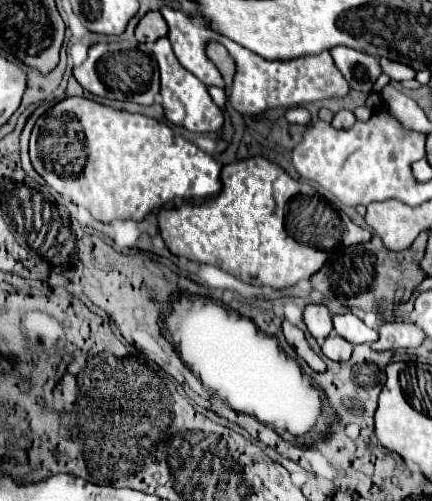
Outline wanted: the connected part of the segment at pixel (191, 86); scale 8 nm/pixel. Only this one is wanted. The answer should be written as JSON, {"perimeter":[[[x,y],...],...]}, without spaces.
{"perimeter":[[[167,37],[159,39],[153,47],[153,55],[157,59],[159,71],[161,71],[161,97],[163,97],[163,109],[165,117],[175,123],[183,125],[185,129],[193,133],[219,133],[223,129],[223,111],[213,103],[207,87],[187,69],[183,69],[171,49],[171,43]]]}

